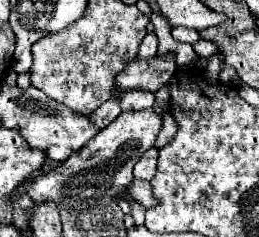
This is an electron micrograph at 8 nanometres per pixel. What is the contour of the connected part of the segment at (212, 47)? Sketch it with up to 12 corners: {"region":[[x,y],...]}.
{"region":[[210,40],[194,44],[194,52],[200,58],[216,54],[218,46]]}

